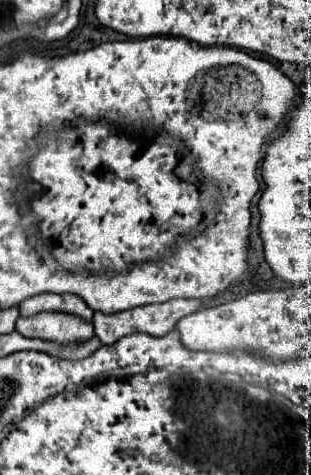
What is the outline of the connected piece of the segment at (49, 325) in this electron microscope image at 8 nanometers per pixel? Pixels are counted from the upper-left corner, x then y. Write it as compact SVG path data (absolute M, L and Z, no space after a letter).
M55 312L19 318L17 332L23 334L25 338L39 338L47 342L57 342L61 346L81 344L95 336L91 322L83 322L81 318L71 314L55 314Z

